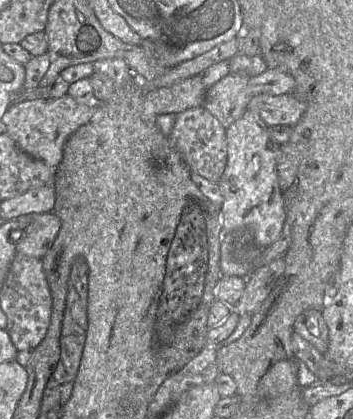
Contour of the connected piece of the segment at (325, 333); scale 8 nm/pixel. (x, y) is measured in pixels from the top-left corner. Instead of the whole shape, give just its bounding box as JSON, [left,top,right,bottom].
[294,309,329,355]

